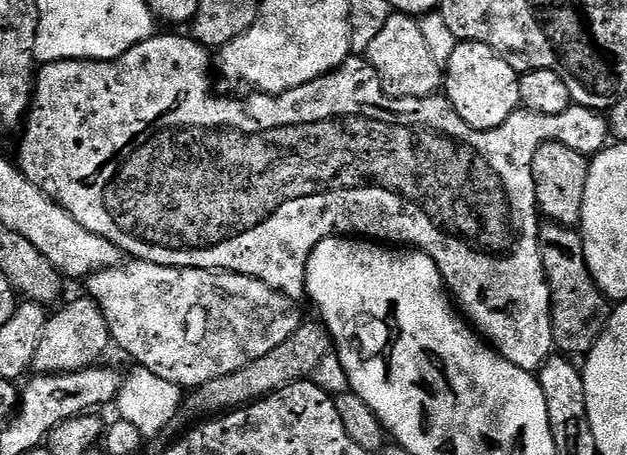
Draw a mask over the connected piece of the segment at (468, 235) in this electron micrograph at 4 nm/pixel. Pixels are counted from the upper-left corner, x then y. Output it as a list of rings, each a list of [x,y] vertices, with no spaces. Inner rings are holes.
[[[156,33],[148,41],[140,41],[140,45],[132,45],[128,53],[108,61],[61,59],[55,63],[41,64],[36,71],[32,106],[20,131],[22,140],[18,143],[18,159],[16,158],[18,170],[49,199],[56,200],[69,215],[76,217],[76,221],[80,221],[80,225],[84,225],[88,233],[104,237],[104,241],[116,245],[131,260],[165,267],[191,267],[201,271],[251,275],[295,301],[307,298],[308,261],[312,257],[312,249],[316,249],[316,245],[320,245],[320,241],[325,239],[365,237],[386,245],[405,245],[407,248],[423,251],[425,255],[432,257],[432,261],[436,261],[447,292],[456,300],[461,314],[485,336],[499,355],[512,361],[512,365],[531,373],[536,373],[543,367],[555,350],[555,345],[550,320],[550,286],[538,244],[540,212],[532,177],[532,157],[536,157],[536,149],[540,149],[540,145],[545,143],[563,143],[587,157],[597,155],[611,138],[607,116],[601,110],[571,105],[564,109],[564,113],[545,115],[519,109],[512,113],[512,117],[508,117],[508,121],[504,121],[504,125],[491,131],[477,131],[464,122],[460,113],[452,109],[449,99],[441,94],[435,93],[426,99],[392,98],[382,88],[381,77],[365,57],[346,59],[336,70],[282,95],[250,93],[246,100],[221,99],[210,92],[211,52],[197,39],[186,35]]]

